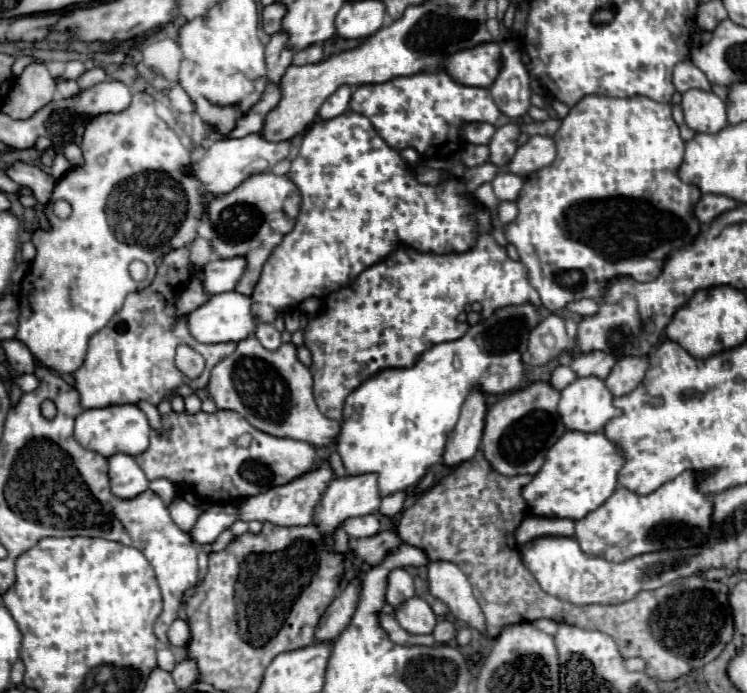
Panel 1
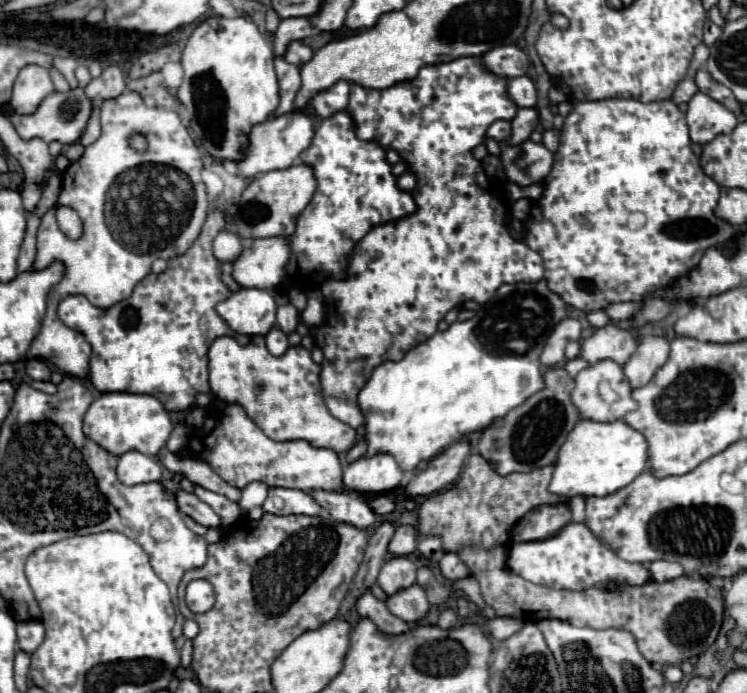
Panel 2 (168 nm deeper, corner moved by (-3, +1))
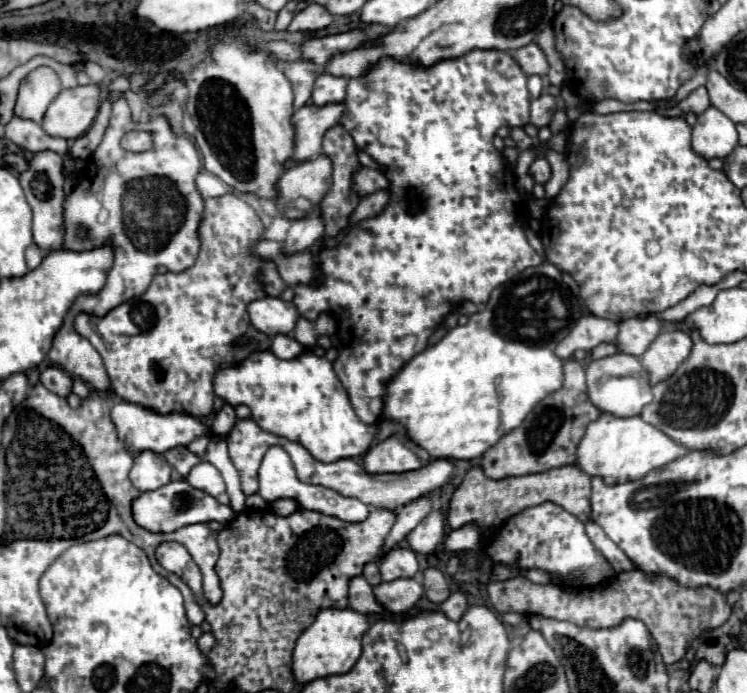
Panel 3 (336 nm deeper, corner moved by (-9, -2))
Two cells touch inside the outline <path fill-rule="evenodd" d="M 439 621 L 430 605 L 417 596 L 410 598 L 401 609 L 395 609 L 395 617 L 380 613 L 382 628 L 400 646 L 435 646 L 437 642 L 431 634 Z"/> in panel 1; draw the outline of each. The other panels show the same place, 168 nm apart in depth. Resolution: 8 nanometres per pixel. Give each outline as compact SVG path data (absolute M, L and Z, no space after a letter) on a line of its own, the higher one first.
M417 596L410 598L401 609L395 609L395 617L403 630L414 635L431 635L440 621L430 605Z
M380 613L380 623L382 623L382 628L386 630L390 640L394 644L400 646L426 646L432 647L437 644L434 641L432 635L414 635L409 634L406 630L403 630L402 626L396 620L396 617L388 616L388 614Z

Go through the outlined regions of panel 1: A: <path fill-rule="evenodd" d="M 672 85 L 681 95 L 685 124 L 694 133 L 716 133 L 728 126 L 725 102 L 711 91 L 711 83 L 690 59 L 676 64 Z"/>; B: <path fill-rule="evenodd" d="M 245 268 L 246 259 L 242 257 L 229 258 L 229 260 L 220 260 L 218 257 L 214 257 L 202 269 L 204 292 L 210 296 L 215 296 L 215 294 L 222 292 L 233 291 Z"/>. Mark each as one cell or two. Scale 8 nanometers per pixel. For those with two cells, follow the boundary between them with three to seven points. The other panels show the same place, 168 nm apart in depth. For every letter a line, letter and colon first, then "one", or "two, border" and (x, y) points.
A: two, border (710, 91), (700, 87), (692, 87), (680, 94)
B: one

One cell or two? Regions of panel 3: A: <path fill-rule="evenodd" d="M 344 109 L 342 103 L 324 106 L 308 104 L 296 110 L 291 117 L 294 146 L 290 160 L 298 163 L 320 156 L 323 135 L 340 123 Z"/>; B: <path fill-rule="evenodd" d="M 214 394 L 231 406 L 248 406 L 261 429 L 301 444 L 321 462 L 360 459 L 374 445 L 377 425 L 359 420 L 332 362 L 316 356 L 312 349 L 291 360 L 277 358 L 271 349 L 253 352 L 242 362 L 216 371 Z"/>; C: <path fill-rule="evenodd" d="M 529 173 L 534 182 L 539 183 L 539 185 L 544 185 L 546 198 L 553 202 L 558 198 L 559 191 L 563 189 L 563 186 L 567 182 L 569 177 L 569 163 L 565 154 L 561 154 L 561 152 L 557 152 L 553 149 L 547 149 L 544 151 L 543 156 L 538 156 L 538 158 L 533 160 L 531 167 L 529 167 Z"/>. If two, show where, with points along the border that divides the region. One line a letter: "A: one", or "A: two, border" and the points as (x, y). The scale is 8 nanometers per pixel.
A: one
B: one
C: two, border (543, 155), (547, 158), (551, 169), (550, 177), (544, 185)

